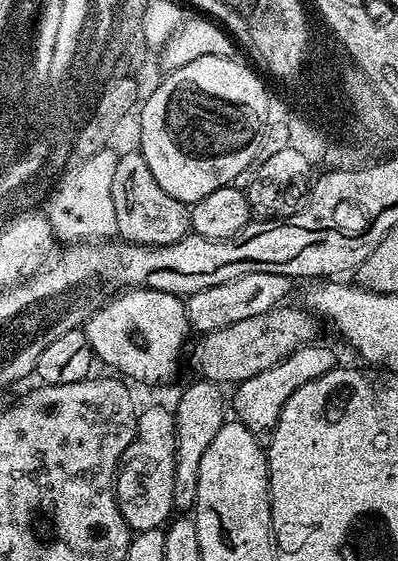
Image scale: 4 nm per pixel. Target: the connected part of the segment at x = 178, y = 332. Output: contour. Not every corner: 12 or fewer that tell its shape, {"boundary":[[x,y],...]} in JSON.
{"boundary":[[126,289],[86,318],[95,358],[131,382],[177,375],[179,294]]}

